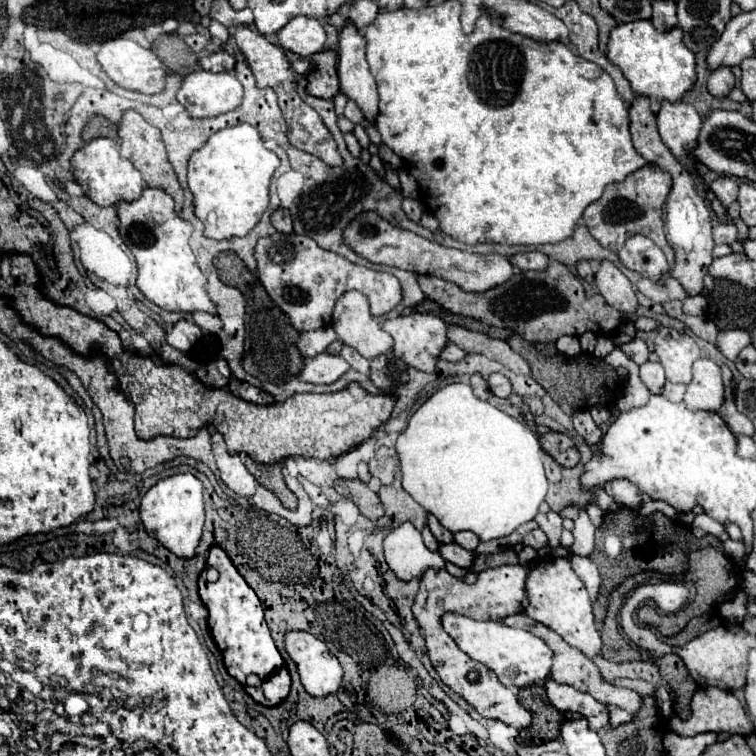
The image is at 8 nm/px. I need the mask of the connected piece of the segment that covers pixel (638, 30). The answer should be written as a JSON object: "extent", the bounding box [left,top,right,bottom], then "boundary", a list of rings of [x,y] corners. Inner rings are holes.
{"extent":[606,19,696,113],"boundary":[[[648,19],[616,25],[610,31],[606,57],[610,59],[610,63],[622,69],[624,77],[630,81],[636,95],[646,95],[652,99],[650,107],[654,113],[660,109],[660,103],[654,101],[662,101],[662,99],[680,101],[680,97],[696,81],[694,53],[684,45],[680,27],[672,27],[670,31],[656,31],[652,21]]]}

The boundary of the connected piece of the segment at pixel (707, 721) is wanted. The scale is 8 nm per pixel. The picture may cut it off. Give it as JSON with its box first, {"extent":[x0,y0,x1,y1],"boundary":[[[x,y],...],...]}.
{"extent":[672,687,752,735],"boundary":[[[702,687],[694,693],[690,703],[690,719],[682,721],[680,727],[672,727],[678,735],[698,735],[706,731],[726,731],[748,735],[752,733],[752,723],[748,721],[740,701],[730,693],[718,687]]]}

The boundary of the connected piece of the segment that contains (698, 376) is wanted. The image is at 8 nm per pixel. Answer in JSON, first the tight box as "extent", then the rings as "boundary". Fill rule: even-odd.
{"extent":[684,359,724,411],"boundary":[[[712,359],[694,361],[694,379],[686,387],[684,403],[690,411],[718,411],[724,401],[724,385],[720,367]]]}

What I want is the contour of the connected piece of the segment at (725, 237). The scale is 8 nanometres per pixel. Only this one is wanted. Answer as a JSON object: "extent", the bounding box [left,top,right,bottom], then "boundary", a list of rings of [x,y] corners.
{"extent":[713,223,737,244],"boundary":[[[717,223],[713,226],[713,238],[716,244],[732,244],[737,239],[737,228],[732,223]]]}

